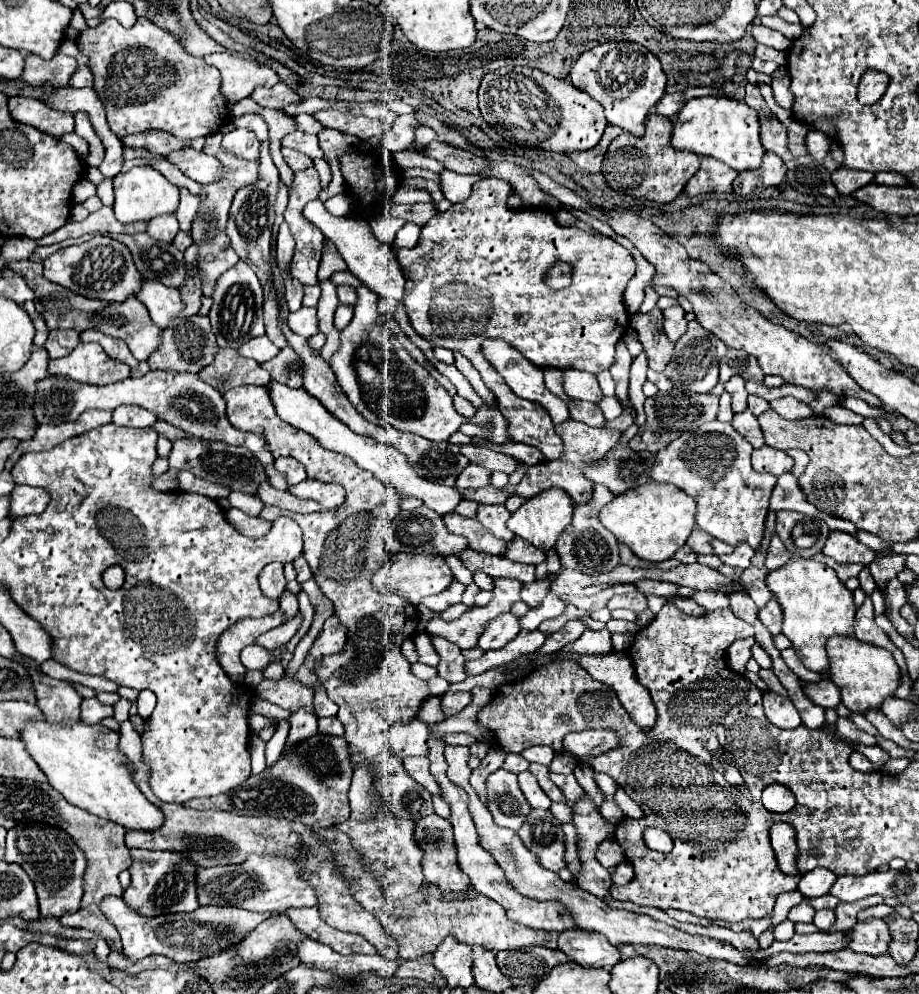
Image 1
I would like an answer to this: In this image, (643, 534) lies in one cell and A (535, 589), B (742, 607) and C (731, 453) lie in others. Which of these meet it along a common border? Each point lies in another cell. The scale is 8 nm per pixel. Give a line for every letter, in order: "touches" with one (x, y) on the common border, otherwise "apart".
A: apart
B: apart
C: touches (685, 492)

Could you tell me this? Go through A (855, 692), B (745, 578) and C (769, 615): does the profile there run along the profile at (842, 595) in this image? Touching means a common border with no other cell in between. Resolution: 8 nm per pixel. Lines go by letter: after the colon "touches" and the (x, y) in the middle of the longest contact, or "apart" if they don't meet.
A: touches (826, 650)
B: touches (767, 584)
C: touches (780, 609)

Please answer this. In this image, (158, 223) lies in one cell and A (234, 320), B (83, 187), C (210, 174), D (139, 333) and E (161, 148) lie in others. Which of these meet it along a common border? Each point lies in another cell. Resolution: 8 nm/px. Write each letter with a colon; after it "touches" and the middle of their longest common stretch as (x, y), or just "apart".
A: apart
B: apart
C: apart
D: apart
E: apart

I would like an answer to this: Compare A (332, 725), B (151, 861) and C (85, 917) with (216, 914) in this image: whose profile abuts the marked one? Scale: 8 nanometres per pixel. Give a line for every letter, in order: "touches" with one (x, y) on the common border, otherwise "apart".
A: apart
B: touches (157, 915)
C: touches (112, 924)

